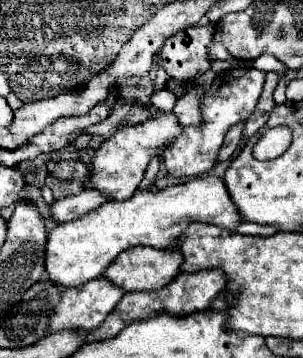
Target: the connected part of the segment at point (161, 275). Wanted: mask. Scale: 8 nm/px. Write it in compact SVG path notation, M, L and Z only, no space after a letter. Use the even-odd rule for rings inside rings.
M139 246L121 252L103 276L125 292L149 292L167 286L179 274L179 266L179 252L167 254L165 250Z

